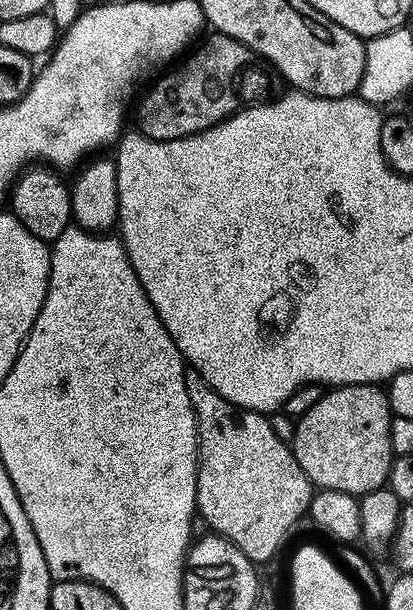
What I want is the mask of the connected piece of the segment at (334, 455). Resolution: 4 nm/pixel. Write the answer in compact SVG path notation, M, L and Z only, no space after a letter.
M379 384L374 385L337 385L329 388L304 414L300 417L300 422L296 425L296 430L290 436L290 444L292 446L292 454L294 459L298 459L298 467L302 467L302 471L308 476L309 481L317 490L329 489L330 491L346 491L353 497L359 499L362 494L369 493L375 489L383 489L388 484L388 472L394 460L394 454L390 447L390 423L394 416L392 408L388 406L387 392Z

